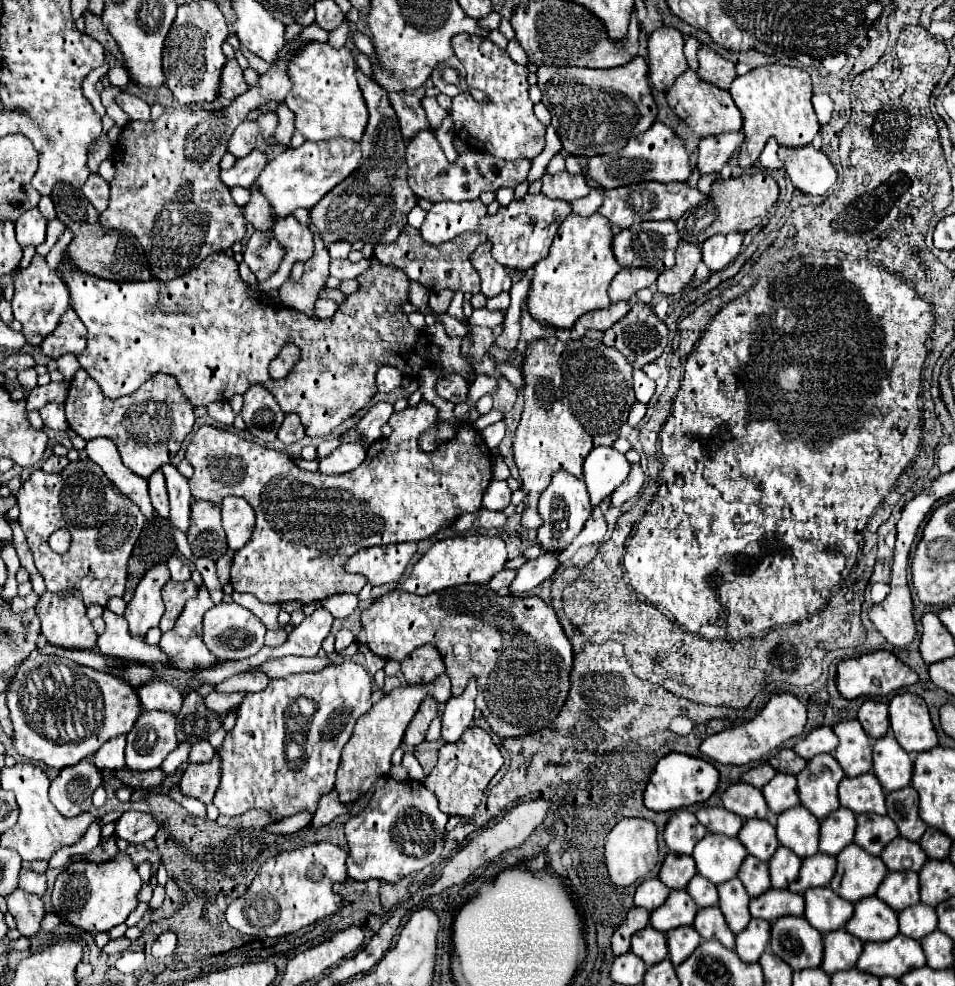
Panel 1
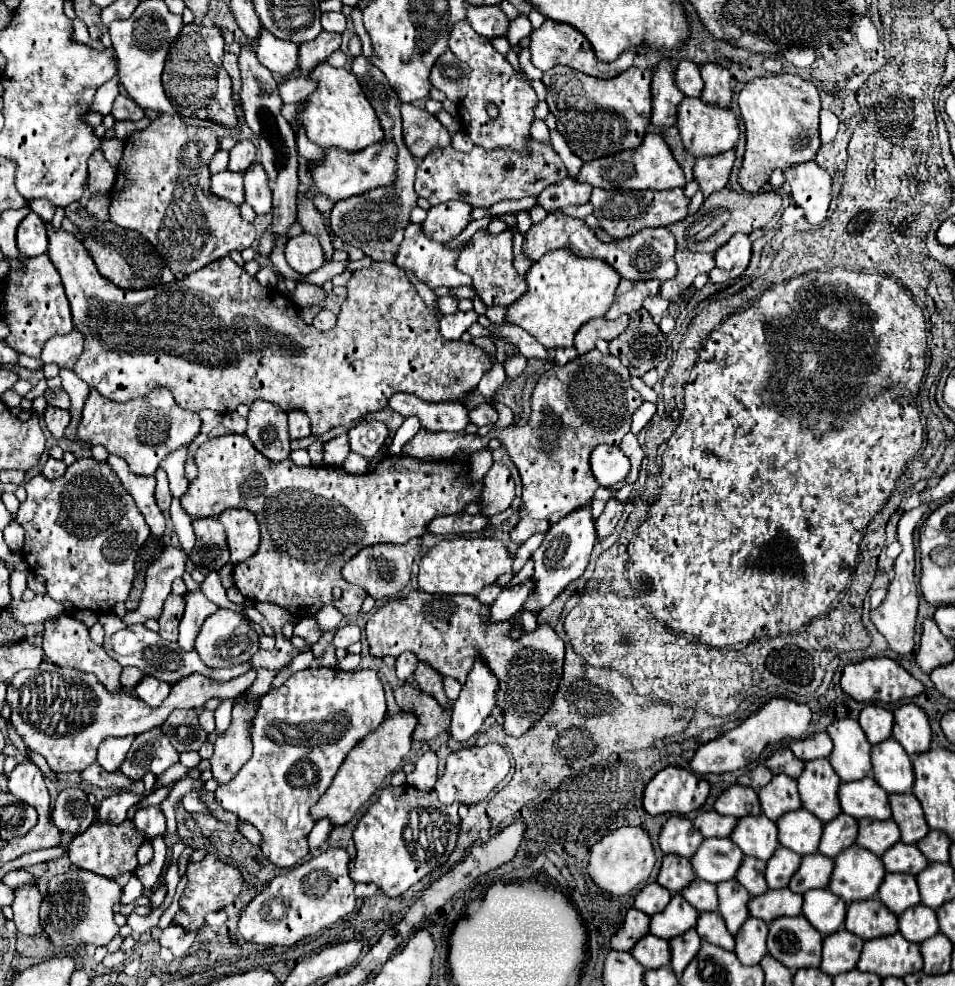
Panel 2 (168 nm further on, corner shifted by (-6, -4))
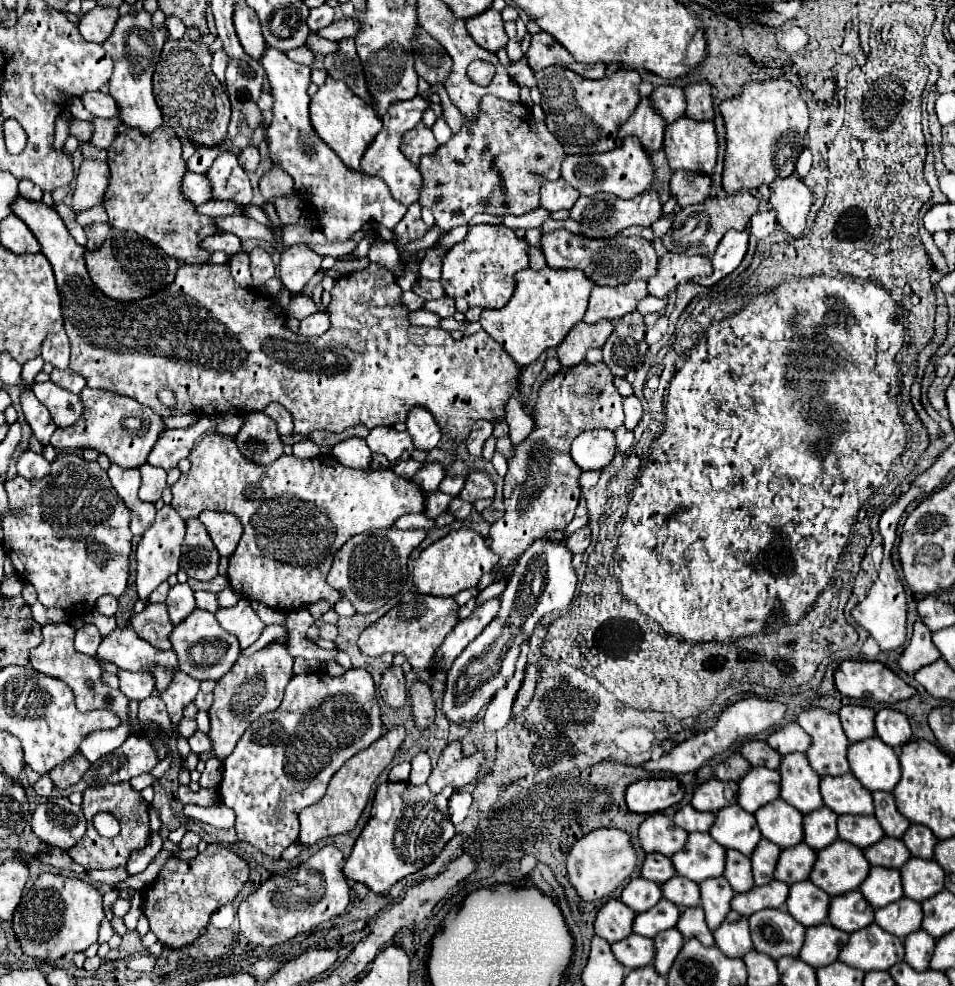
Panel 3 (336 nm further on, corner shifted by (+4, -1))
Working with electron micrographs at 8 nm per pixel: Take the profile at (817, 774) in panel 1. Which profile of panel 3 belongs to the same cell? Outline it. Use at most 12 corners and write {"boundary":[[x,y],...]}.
{"boundary":[[787,754],[777,768],[779,798],[809,814],[823,806],[819,776],[805,754]]}

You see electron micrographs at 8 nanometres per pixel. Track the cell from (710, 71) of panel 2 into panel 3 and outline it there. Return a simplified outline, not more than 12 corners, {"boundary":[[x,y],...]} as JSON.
{"boundary":[[695,82],[685,88],[691,120],[713,118],[711,86]]}

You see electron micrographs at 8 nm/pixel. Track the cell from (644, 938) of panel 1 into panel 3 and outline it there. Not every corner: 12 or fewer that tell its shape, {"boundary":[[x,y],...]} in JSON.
{"boundary":[[631,934],[611,946],[615,958],[629,970],[653,962],[651,938]]}

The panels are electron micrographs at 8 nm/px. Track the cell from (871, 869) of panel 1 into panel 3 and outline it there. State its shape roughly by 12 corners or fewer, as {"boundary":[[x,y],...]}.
{"boundary":[[835,840],[817,852],[809,880],[829,896],[857,890],[871,864]]}

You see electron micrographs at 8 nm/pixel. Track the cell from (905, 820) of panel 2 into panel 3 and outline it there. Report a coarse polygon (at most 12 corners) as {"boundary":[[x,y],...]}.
{"boundary":[[873,792],[875,818],[883,832],[901,838],[909,820],[889,792]]}

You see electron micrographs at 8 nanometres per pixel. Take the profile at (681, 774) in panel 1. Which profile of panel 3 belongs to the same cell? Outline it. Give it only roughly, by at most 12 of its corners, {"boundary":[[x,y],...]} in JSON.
{"boundary":[[675,778],[633,782],[625,800],[631,812],[655,814],[681,802]]}

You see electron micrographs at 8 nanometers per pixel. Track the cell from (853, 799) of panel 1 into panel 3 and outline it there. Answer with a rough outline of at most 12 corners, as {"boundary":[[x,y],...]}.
{"boundary":[[853,774],[823,776],[835,814],[871,814],[873,798]]}

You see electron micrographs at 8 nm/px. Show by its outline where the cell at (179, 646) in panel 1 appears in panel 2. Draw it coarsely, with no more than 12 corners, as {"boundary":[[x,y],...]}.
{"boundary":[[201,591],[185,595],[179,647],[195,649],[203,621],[219,607]]}

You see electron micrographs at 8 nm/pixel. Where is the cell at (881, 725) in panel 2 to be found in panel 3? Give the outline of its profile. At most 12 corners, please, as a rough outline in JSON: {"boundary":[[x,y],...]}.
{"boundary":[[843,706],[839,720],[849,742],[875,736],[875,712]]}

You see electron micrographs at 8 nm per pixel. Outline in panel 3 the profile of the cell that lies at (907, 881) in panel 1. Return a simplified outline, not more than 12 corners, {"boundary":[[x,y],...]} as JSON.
{"boundary":[[871,866],[859,890],[873,908],[903,898],[899,870]]}

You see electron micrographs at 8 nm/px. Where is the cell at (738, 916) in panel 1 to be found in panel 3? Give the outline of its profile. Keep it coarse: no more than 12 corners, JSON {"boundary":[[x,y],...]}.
{"boundary":[[723,876],[703,880],[701,906],[709,930],[731,910],[735,892]]}

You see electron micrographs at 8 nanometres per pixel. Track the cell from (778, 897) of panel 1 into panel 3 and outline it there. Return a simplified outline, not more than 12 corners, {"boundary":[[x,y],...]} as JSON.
{"boundary":[[779,880],[735,894],[731,910],[751,916],[783,908],[789,886]]}

